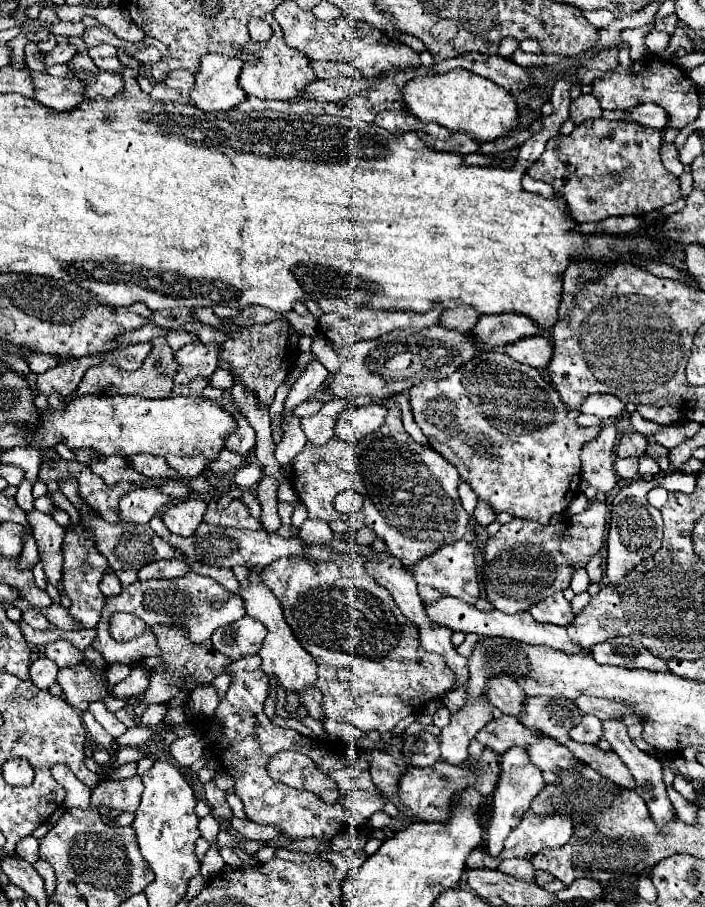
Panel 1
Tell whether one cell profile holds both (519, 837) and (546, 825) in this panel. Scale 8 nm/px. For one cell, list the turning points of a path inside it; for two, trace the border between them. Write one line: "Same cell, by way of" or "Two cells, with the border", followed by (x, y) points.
Same cell, by way of (533, 839)

